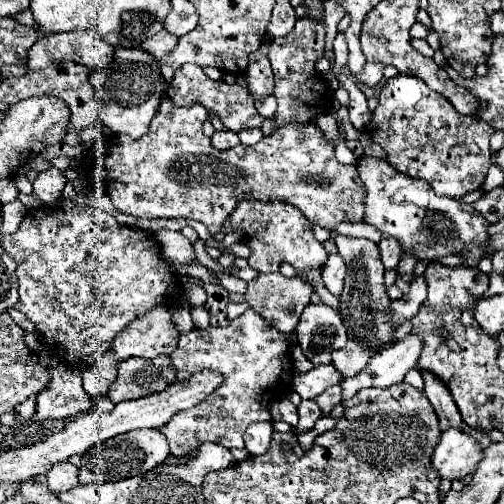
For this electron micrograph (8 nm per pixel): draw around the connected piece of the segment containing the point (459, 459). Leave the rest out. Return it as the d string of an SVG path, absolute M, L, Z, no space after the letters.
M450 428L442 432L440 444L432 456L432 468L440 474L440 478L466 478L468 474L476 472L482 454L484 450L472 436Z

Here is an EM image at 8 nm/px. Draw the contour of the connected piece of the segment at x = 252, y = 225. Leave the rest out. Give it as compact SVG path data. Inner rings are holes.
M256 198L240 200L222 226L222 232L226 234L234 230L244 232L244 242L252 250L248 264L260 274L278 272L278 266L282 262L292 264L298 272L308 272L314 268L322 268L328 256L324 246L314 238L312 224L308 222L308 218L288 202L262 202Z

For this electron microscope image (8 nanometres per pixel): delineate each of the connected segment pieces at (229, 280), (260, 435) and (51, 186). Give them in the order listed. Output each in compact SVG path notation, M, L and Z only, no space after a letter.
M231 274L217 275L218 278L220 278L222 286L225 287L229 291L229 293L244 294L246 292L247 282L245 282L244 280Z
M254 422L254 424L250 424L250 428L244 434L244 442L246 442L248 452L254 454L254 456L264 454L270 448L272 432L274 432L272 422Z
M50 168L46 172L40 172L38 178L32 182L32 186L34 186L34 194L44 204L52 204L52 202L56 202L56 198L60 198L60 194L66 186L66 178L58 168Z

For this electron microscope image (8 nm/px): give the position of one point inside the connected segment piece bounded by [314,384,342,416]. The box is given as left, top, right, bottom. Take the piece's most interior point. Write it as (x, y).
(329, 398)

